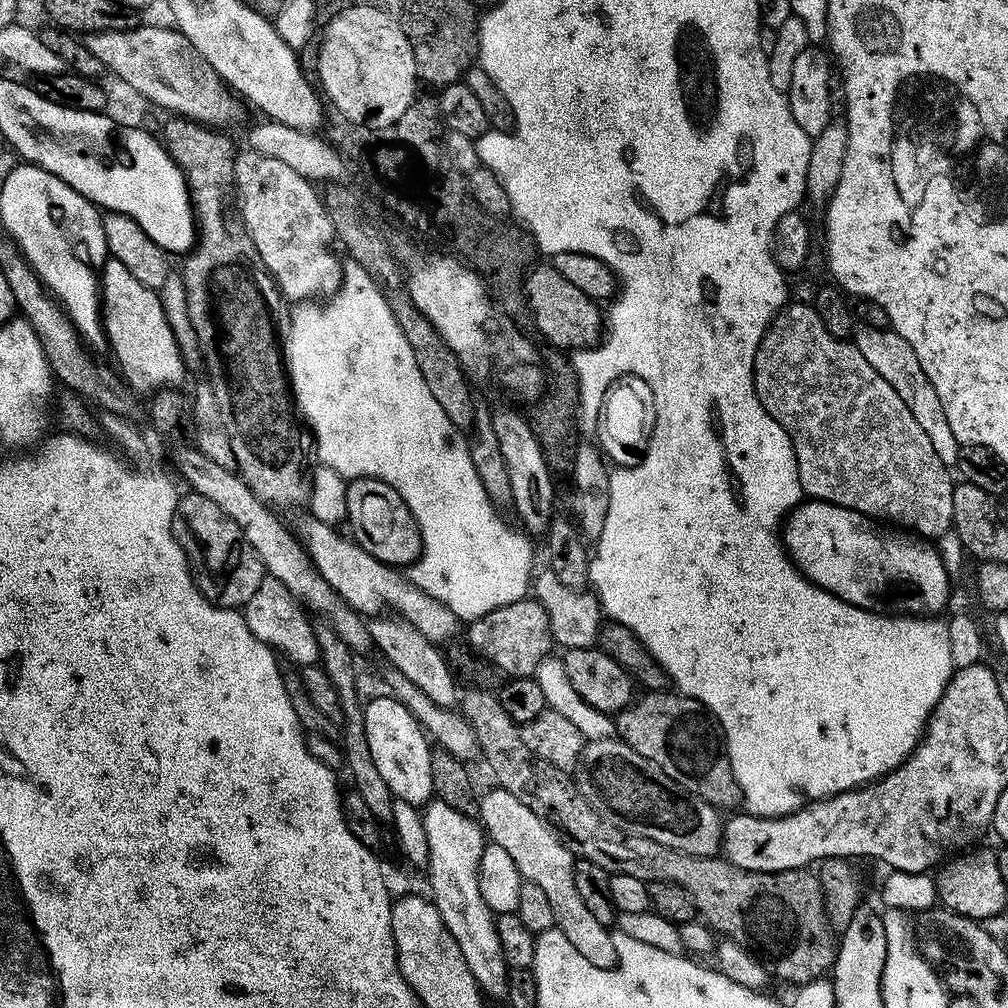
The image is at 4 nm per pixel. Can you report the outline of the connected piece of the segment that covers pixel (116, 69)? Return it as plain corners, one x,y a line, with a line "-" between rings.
143,25
127,28
125,32
94,32
87,37
86,43
90,54
94,54
94,58
98,58
98,62
102,62
102,66
109,73
130,82
139,93
148,96
150,101
158,103
170,114
205,126
232,124
240,116
241,101
236,92
220,79
208,61
200,56
187,37
175,27
159,28

